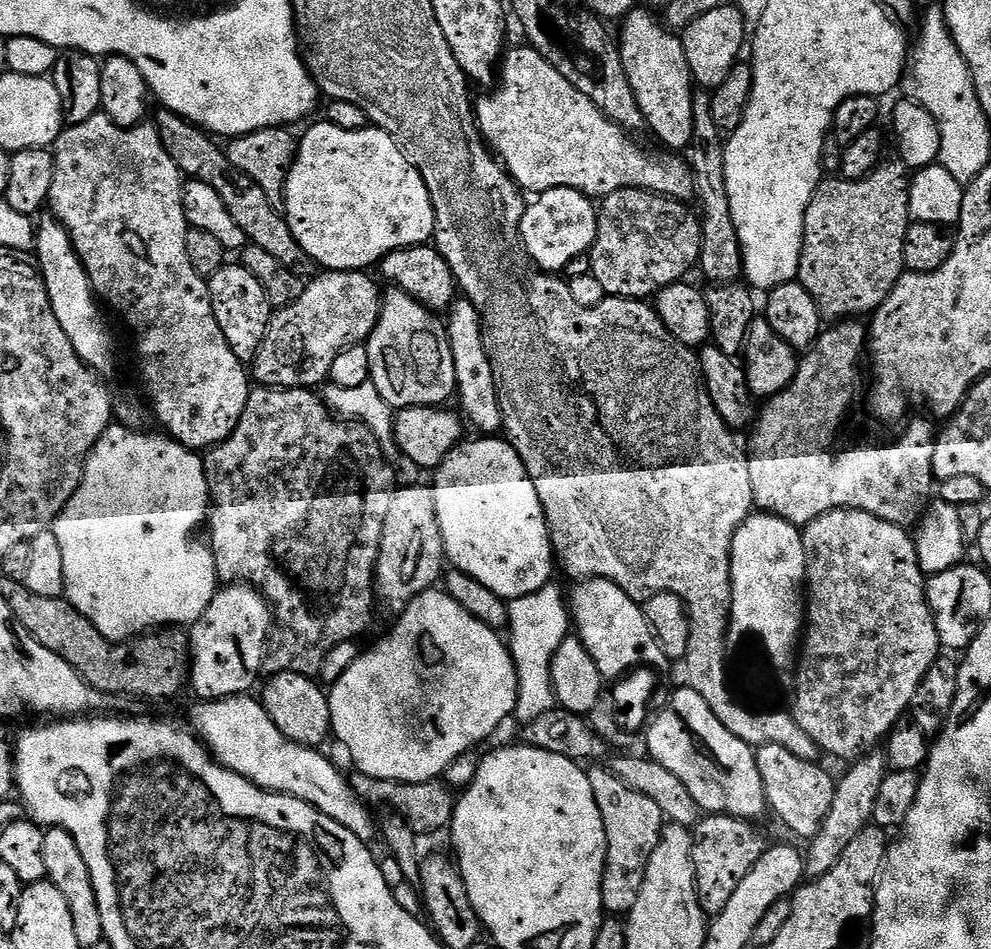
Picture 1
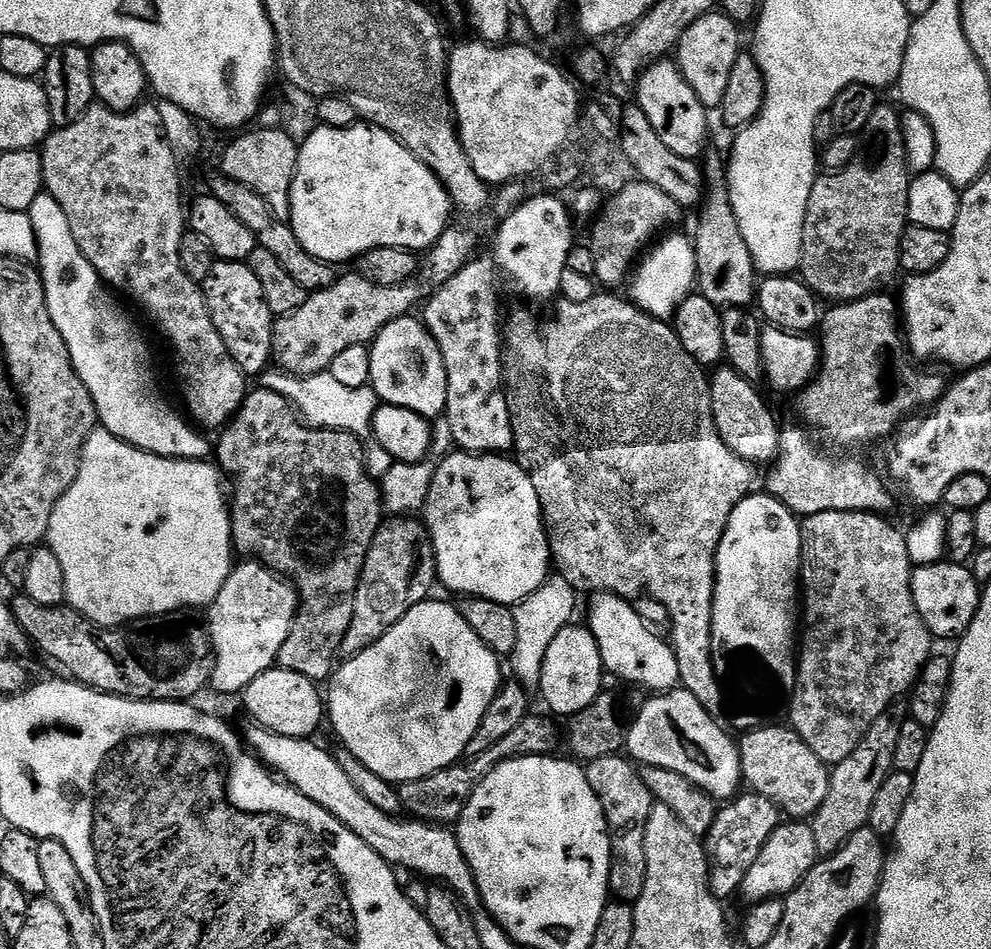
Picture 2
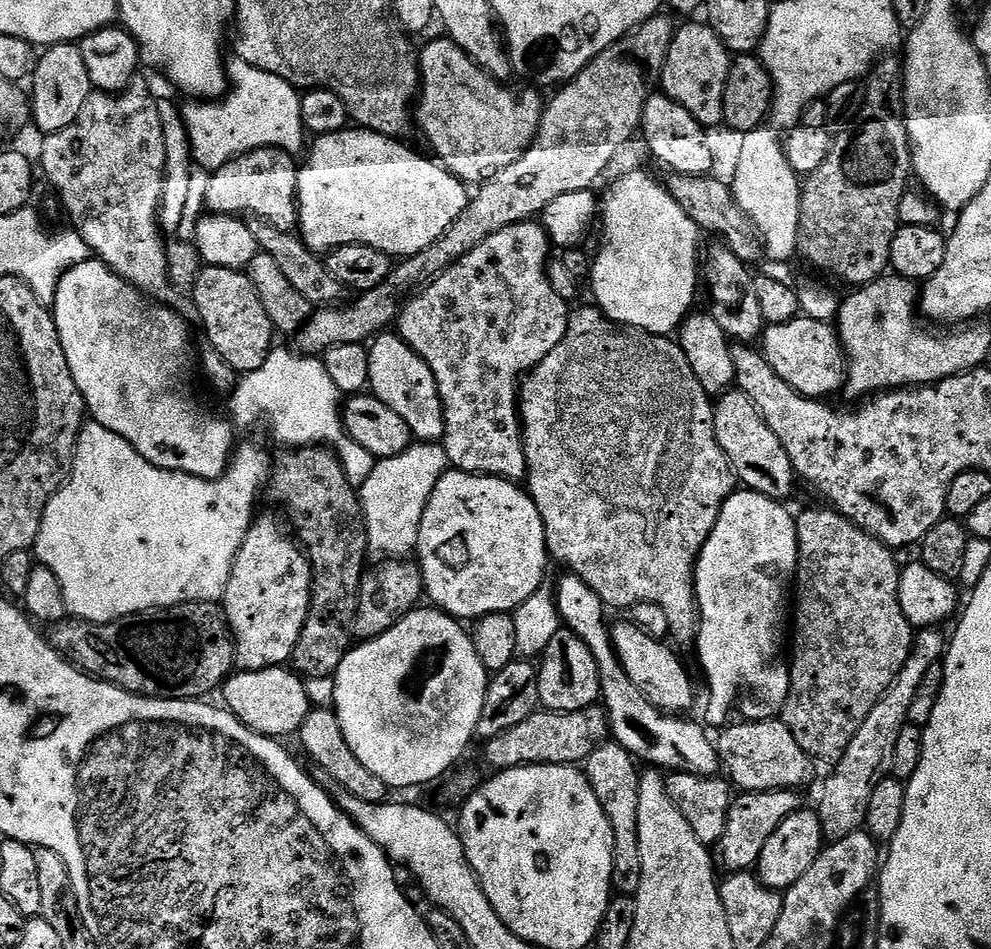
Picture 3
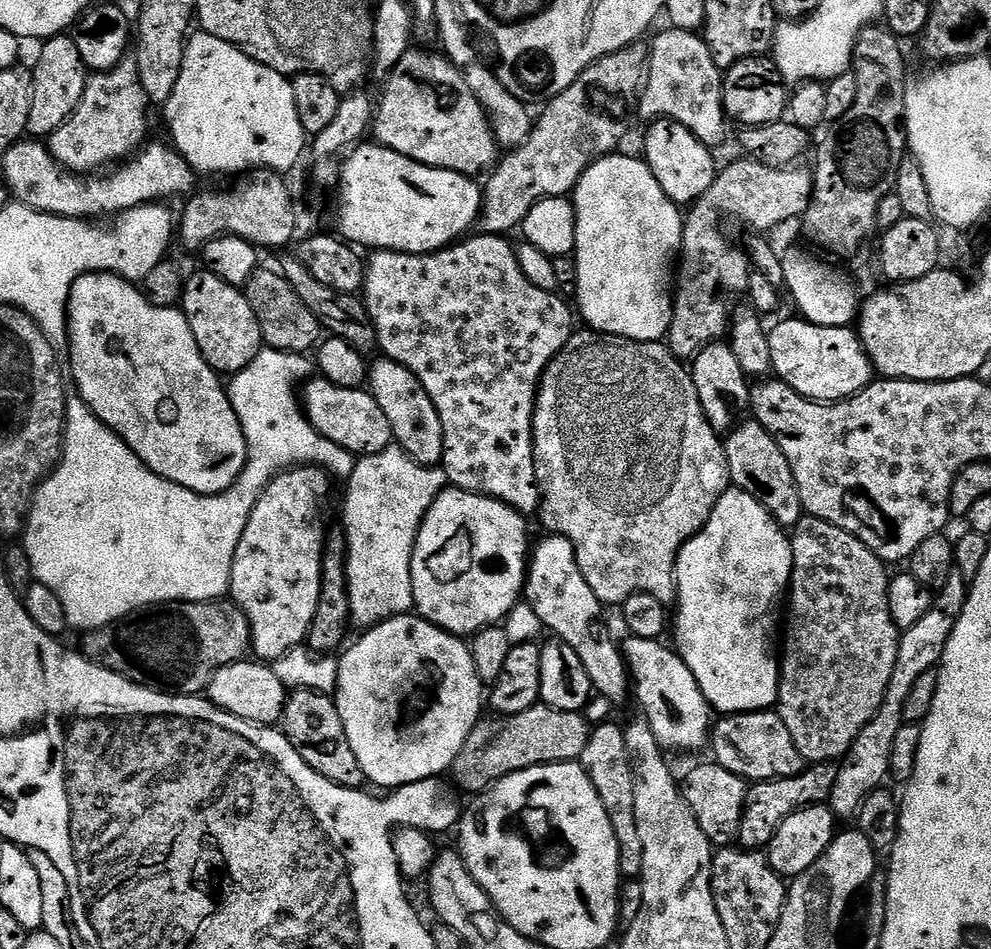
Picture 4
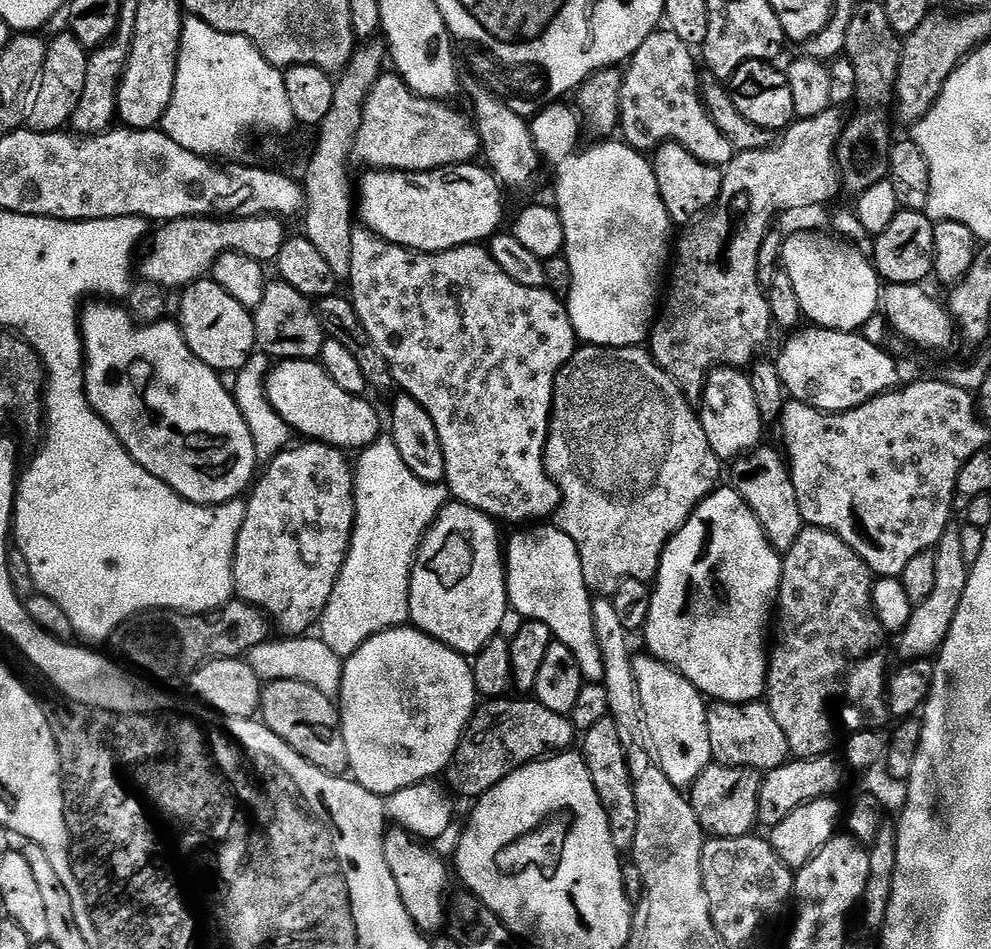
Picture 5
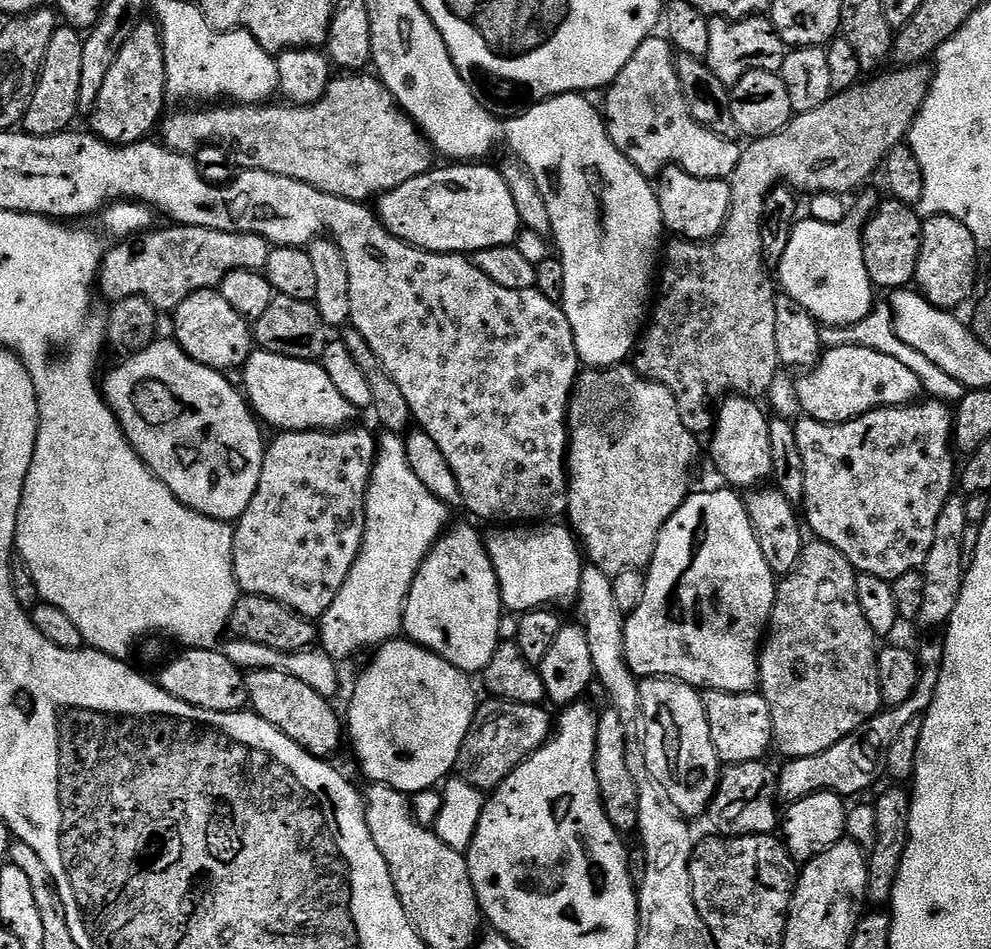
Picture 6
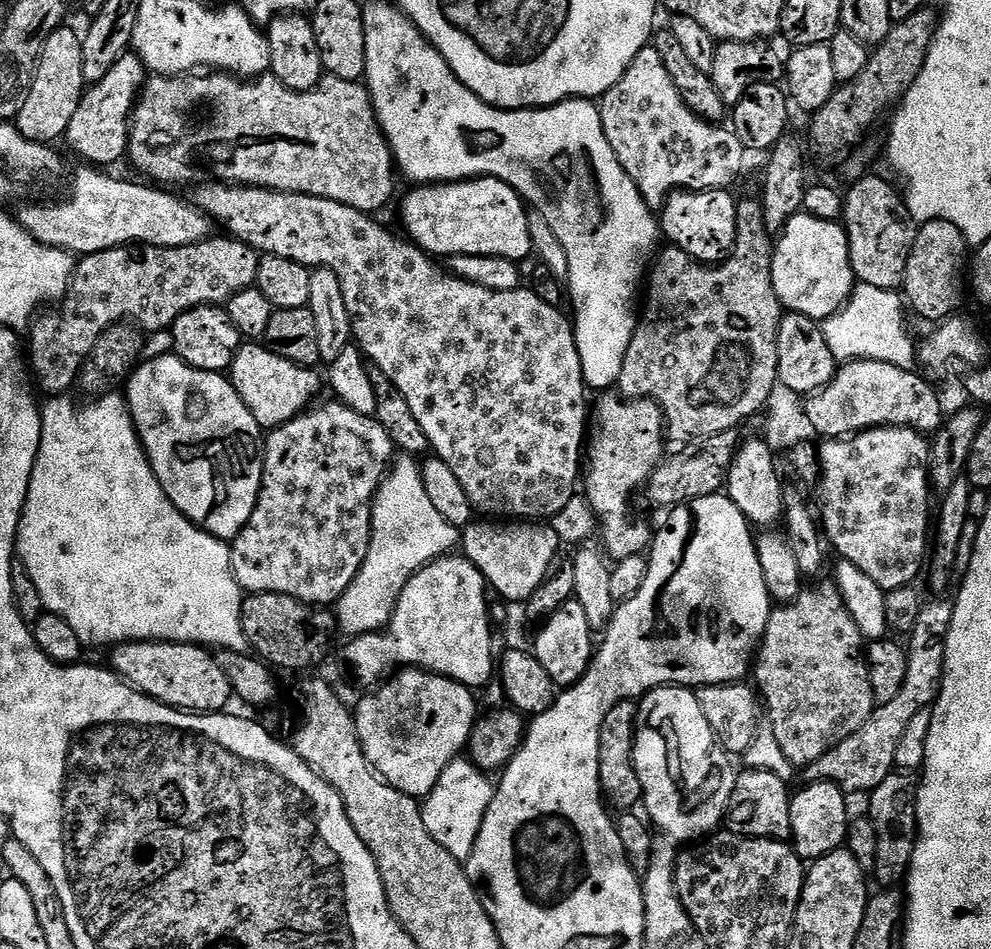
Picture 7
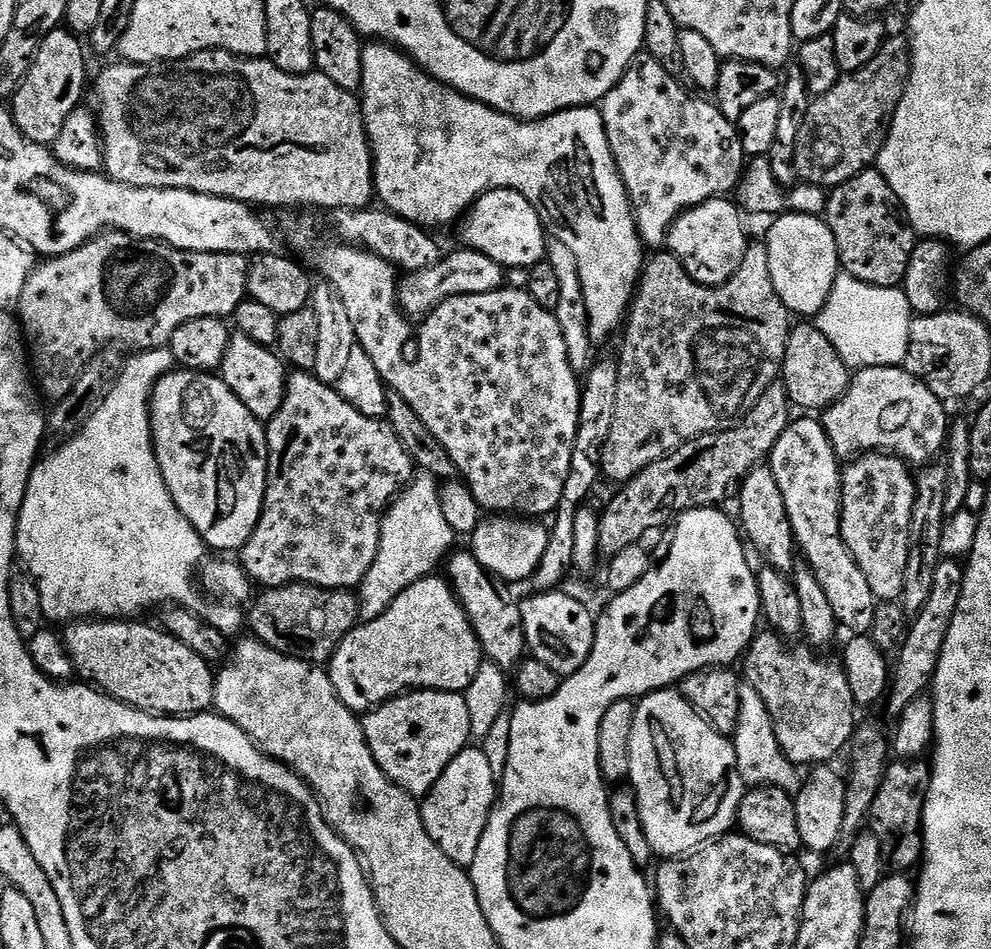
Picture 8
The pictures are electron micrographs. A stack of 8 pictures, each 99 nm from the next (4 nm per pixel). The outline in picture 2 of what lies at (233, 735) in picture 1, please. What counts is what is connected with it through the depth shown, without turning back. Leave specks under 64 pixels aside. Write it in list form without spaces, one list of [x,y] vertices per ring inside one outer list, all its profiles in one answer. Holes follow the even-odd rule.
[[[252,726],[248,736],[246,732],[247,747],[255,753],[261,764],[293,788],[306,794],[310,802],[322,806],[322,810],[338,818],[338,822],[342,822],[350,831],[358,834],[358,838],[362,838],[362,842],[366,842],[366,846],[370,846],[370,850],[374,850],[374,854],[381,856],[386,863],[393,866],[401,864],[406,871],[412,872],[408,874],[415,874],[425,881],[439,882],[451,888],[470,910],[481,907],[476,879],[462,854],[460,844],[456,841],[455,831],[444,826],[425,824],[424,821],[415,818],[401,818],[399,815],[378,810],[350,782],[337,757],[312,743],[316,742],[311,739],[286,738],[282,734],[274,734],[259,726]]]

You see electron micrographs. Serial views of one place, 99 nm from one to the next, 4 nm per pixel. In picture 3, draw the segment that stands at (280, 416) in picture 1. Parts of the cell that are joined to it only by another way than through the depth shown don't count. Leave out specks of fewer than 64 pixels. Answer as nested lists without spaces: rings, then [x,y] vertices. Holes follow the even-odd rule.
[[[324,446],[292,448],[281,452],[284,453],[277,460],[275,457],[271,465],[266,493],[268,492],[269,498],[278,507],[284,508],[283,515],[295,539],[312,563],[312,604],[308,608],[308,617],[302,626],[298,646],[294,646],[292,651],[290,664],[301,677],[313,676],[314,679],[320,680],[323,676],[331,677],[336,673],[338,666],[344,660],[344,655],[354,644],[360,579],[366,571],[364,556],[369,555],[364,511],[360,505],[357,489],[353,488],[352,483],[348,481],[348,475],[344,472],[340,457],[335,452]]]

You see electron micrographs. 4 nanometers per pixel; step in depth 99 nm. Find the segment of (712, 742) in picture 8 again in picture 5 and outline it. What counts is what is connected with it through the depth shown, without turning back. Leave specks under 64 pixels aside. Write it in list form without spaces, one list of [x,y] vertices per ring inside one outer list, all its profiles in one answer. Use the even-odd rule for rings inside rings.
[[[633,655],[632,665],[638,694],[642,694],[642,707],[650,721],[650,738],[654,742],[662,774],[666,774],[676,788],[691,789],[698,774],[713,763],[705,697],[681,672],[650,655]]]

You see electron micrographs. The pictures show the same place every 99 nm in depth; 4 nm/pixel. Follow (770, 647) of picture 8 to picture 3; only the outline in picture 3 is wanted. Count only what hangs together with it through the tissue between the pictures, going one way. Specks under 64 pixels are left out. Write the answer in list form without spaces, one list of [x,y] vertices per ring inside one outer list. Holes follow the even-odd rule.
[[[808,508],[804,513],[796,516],[796,537],[798,538],[798,558],[796,559],[796,578],[794,581],[794,596],[796,592],[796,629],[792,632],[792,656],[790,652],[790,686],[788,687],[788,697],[784,703],[782,719],[784,725],[794,734],[794,742],[806,750],[806,754],[811,756],[813,761],[828,760],[835,762],[846,754],[846,746],[850,746],[850,738],[858,734],[858,726],[866,722],[866,714],[874,710],[878,698],[886,694],[886,690],[894,682],[898,670],[906,666],[906,658],[910,658],[912,653],[912,641],[914,639],[914,629],[912,623],[902,614],[902,606],[898,602],[898,582],[900,581],[901,565],[896,564],[893,549],[887,548],[875,536],[864,532],[847,520],[835,510],[824,508]]]

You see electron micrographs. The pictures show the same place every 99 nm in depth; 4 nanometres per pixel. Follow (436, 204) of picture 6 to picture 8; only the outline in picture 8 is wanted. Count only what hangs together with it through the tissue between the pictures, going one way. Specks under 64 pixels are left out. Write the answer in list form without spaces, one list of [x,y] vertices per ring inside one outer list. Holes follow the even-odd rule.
[[[491,188],[488,192],[483,192],[463,217],[463,224],[464,229],[460,232],[461,238],[464,239],[461,240],[463,247],[478,250],[486,254],[486,258],[494,258],[494,262],[498,262],[506,270],[518,267],[532,268],[545,259],[549,242],[549,237],[544,236],[546,225],[540,220],[538,210],[534,210],[534,206],[530,206],[530,202],[526,202],[526,198],[514,190]]]

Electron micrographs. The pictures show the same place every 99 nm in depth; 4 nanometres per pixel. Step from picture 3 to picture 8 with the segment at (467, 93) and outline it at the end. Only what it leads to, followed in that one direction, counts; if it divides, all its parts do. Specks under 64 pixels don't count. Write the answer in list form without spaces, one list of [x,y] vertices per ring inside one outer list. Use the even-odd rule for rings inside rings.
[[[211,48],[205,52],[195,52],[194,55],[186,57],[185,60],[169,60],[158,64],[129,64],[127,62],[119,62],[120,64],[112,64],[100,77],[96,80],[96,104],[98,109],[98,123],[100,126],[100,134],[104,142],[104,167],[103,171],[109,176],[113,176],[118,182],[122,182],[126,186],[138,186],[139,188],[181,188],[182,190],[194,190],[202,194],[210,194],[211,196],[221,196],[227,200],[241,200],[244,204],[253,206],[261,206],[265,204],[268,208],[284,208],[287,204],[300,204],[296,206],[308,206],[304,204],[313,204],[316,208],[332,208],[331,210],[364,210],[369,207],[368,204],[374,200],[376,190],[376,181],[372,178],[372,147],[368,141],[368,131],[364,125],[364,110],[361,101],[358,99],[356,92],[347,92],[342,90],[342,86],[334,86],[334,82],[330,82],[330,78],[323,76],[321,72],[310,71],[304,75],[286,74],[282,70],[278,70],[278,66],[274,66],[274,62],[267,58],[249,58],[247,56],[236,56],[232,52],[223,52],[220,48]]]

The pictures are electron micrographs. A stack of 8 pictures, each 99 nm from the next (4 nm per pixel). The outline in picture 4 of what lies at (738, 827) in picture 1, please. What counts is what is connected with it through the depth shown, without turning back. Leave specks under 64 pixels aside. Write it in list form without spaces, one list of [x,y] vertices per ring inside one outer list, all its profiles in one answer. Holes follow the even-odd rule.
[[[835,763],[814,764],[805,767],[804,771],[794,774],[790,778],[762,780],[753,783],[746,794],[746,802],[742,810],[742,822],[738,837],[739,847],[753,850],[767,849],[778,826],[782,826],[782,822],[786,822],[786,818],[790,814],[794,814],[800,808],[808,808],[811,804],[825,803],[829,794],[834,790],[836,769]]]

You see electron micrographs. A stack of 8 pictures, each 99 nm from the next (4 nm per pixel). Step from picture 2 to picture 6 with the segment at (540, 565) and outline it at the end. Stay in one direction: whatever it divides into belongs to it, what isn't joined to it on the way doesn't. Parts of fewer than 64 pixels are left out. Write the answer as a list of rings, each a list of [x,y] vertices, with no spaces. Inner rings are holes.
[[[468,524],[449,527],[429,550],[414,578],[408,601],[404,604],[403,635],[426,650],[446,658],[450,666],[469,674],[480,674],[486,666],[490,666],[490,658],[494,658],[494,650],[501,643],[501,615],[500,583],[492,559],[488,557],[485,537],[479,536]]]

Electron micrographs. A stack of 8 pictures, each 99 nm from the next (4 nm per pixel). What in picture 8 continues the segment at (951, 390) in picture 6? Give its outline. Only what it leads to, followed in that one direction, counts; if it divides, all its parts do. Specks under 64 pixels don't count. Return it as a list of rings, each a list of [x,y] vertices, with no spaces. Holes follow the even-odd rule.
[[[841,274],[836,277],[830,298],[814,323],[826,338],[830,338],[830,346],[838,350],[842,362],[846,362],[849,369],[859,370],[903,365],[910,346],[913,319],[914,313],[903,287],[879,288]]]

